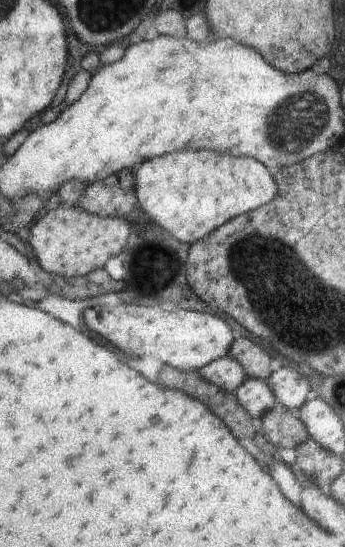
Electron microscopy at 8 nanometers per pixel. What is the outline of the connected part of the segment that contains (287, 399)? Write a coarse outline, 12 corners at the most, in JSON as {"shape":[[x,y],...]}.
{"shape":[[275,366],[264,379],[277,403],[294,412],[310,384]]}

